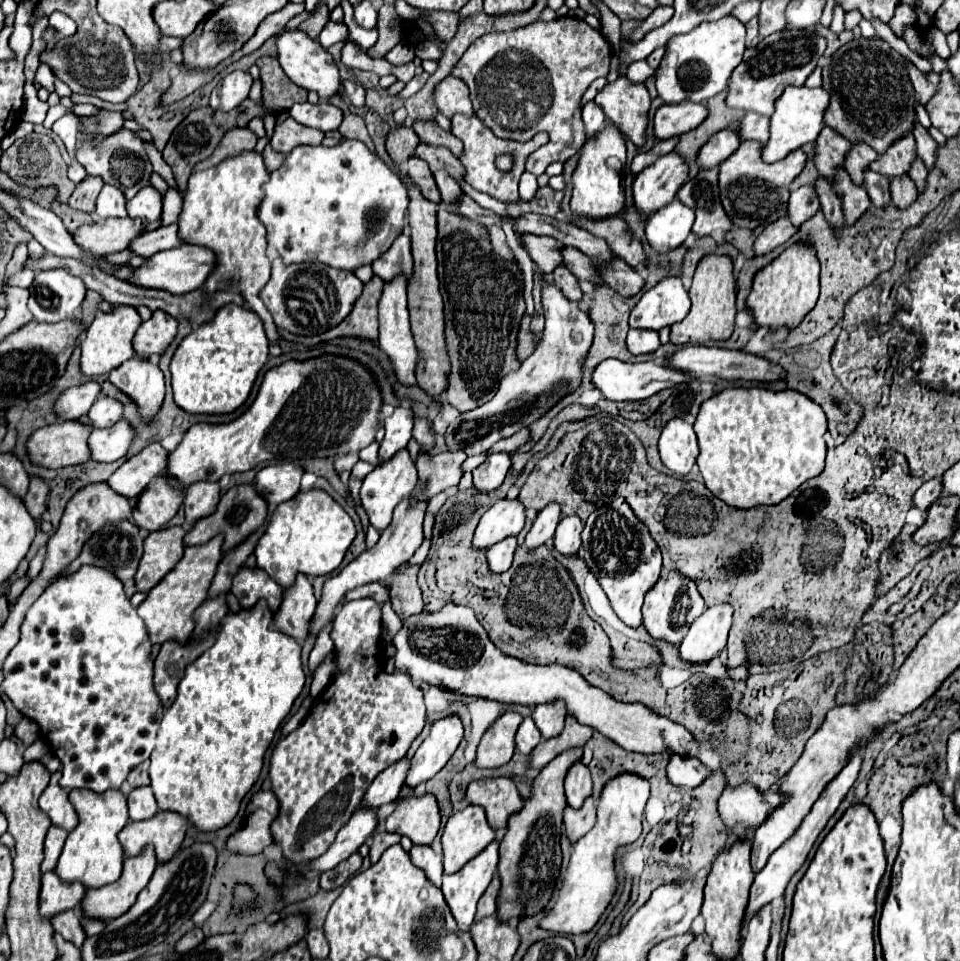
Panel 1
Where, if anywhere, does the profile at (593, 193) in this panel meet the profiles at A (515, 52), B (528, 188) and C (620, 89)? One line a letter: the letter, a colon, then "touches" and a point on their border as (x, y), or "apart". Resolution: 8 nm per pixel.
A: touches (581, 145)
B: apart
C: touches (618, 128)

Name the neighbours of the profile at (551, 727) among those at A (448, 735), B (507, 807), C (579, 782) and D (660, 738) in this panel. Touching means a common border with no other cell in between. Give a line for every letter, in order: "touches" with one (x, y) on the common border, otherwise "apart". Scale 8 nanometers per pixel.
A: apart
B: apart
C: apart
D: touches (555, 701)

